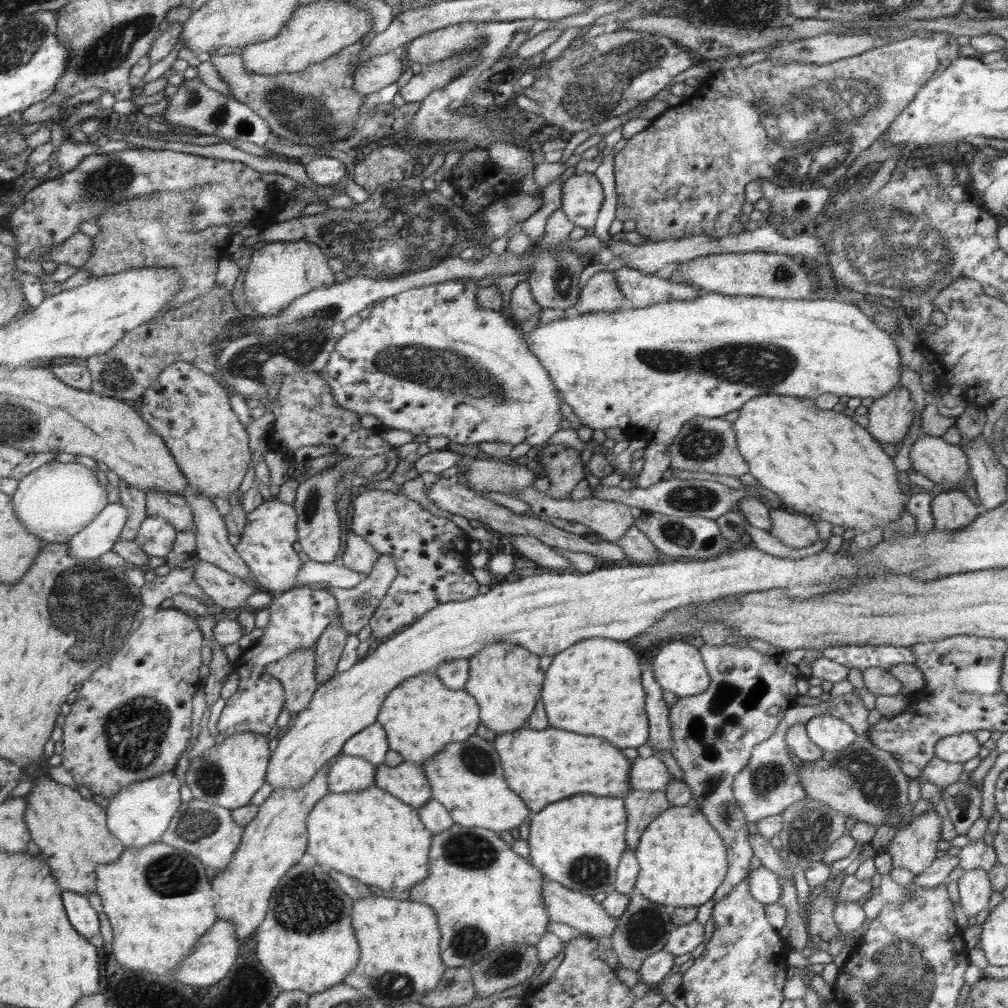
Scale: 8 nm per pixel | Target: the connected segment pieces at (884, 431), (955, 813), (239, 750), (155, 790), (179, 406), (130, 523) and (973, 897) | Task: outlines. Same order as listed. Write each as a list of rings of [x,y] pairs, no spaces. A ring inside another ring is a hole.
[[[896,385],[869,406],[868,433],[879,442],[897,445],[909,432],[914,410],[915,402],[910,391],[905,386]]]
[[[958,780],[952,786],[945,786],[941,789],[941,797],[958,834],[966,834],[981,817],[982,792],[972,781]]]
[[[248,730],[224,737],[222,744],[204,750],[190,762],[184,774],[184,783],[196,800],[212,802],[230,810],[250,804],[250,799],[267,778],[271,758],[268,743],[266,735]]]
[[[173,771],[163,772],[145,781],[133,782],[122,787],[118,794],[109,798],[106,826],[126,847],[148,846],[161,841],[162,833],[180,806],[180,786]]]
[[[177,360],[162,369],[155,387],[146,389],[140,400],[141,418],[162,437],[189,485],[211,501],[215,496],[228,496],[239,488],[250,461],[248,433],[230,407],[230,392],[217,375],[206,374],[194,363]]]
[[[120,479],[119,498],[128,511],[128,518],[120,537],[134,541],[137,538],[139,526],[147,517],[145,492]]]
[[[979,868],[964,871],[957,883],[959,903],[968,918],[988,910],[993,889],[987,872]]]

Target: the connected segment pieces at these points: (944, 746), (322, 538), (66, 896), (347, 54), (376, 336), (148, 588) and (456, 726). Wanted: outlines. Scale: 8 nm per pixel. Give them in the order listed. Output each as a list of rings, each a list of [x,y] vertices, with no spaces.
[[[972,733],[953,734],[941,738],[935,746],[935,757],[948,763],[964,764],[979,757],[980,742]]]
[[[322,469],[299,484],[295,501],[292,503],[297,516],[297,541],[300,542],[302,551],[316,562],[336,562],[336,554],[342,544],[340,541],[340,517],[336,511],[342,477],[343,472],[340,469]]]
[[[61,890],[64,909],[70,924],[74,930],[78,931],[90,944],[102,946],[103,939],[100,935],[100,923],[98,915],[90,905],[86,896],[68,890]]]
[[[356,42],[339,50],[334,56],[307,66],[295,73],[280,73],[261,75],[249,73],[244,66],[242,55],[231,53],[212,55],[210,62],[216,66],[220,78],[228,83],[230,96],[242,104],[249,106],[258,116],[262,117],[270,127],[272,136],[280,137],[287,143],[306,145],[310,147],[328,147],[331,143],[348,139],[358,126],[358,118],[366,96],[360,94],[353,85],[355,72],[353,64],[363,49],[362,42]]]
[[[458,278],[436,284],[430,284],[418,288],[406,290],[390,298],[380,298],[372,303],[370,314],[354,331],[346,331],[336,343],[330,353],[327,365],[318,372],[325,378],[330,392],[336,402],[348,410],[364,414],[373,414],[381,422],[381,427],[404,430],[412,434],[424,436],[446,436],[458,444],[474,444],[479,442],[503,442],[515,446],[516,444],[530,444],[533,449],[548,445],[550,436],[562,430],[560,421],[563,420],[560,413],[560,401],[556,394],[555,384],[552,382],[548,371],[541,365],[538,357],[527,347],[521,337],[522,333],[510,317],[502,311],[487,309],[478,304],[476,293],[478,284],[474,280]]]
[[[193,566],[184,569],[172,568],[170,573],[164,576],[156,575],[151,582],[145,581],[139,588],[141,602],[145,606],[150,606],[150,608],[159,608],[163,600],[171,598],[175,594],[198,596],[199,589],[193,570]]]
[[[421,672],[398,684],[386,696],[378,711],[377,722],[386,731],[390,750],[398,752],[403,762],[421,765],[446,750],[446,743],[464,742],[469,736],[476,735],[481,722],[479,714],[476,699],[465,690],[450,690],[435,673]]]

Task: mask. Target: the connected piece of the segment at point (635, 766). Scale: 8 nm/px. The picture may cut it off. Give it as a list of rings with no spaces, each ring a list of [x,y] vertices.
[[[654,756],[632,760],[629,773],[629,785],[633,790],[647,790],[665,792],[672,775],[666,766]]]

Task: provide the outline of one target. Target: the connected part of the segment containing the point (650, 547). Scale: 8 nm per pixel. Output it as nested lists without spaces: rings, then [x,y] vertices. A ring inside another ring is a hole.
[[[634,524],[630,525],[625,532],[625,536],[615,543],[625,551],[635,564],[664,564],[664,560],[669,560],[659,552],[656,546],[650,542],[650,539],[641,530],[638,530]]]

